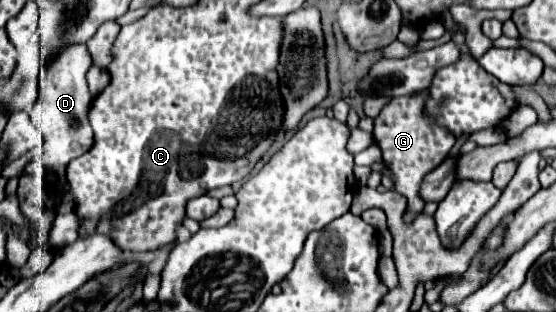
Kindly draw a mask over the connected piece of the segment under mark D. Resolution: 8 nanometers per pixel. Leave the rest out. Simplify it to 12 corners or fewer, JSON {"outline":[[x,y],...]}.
{"outline":[[62,50],[40,76],[30,118],[58,172],[92,144],[90,54]]}

